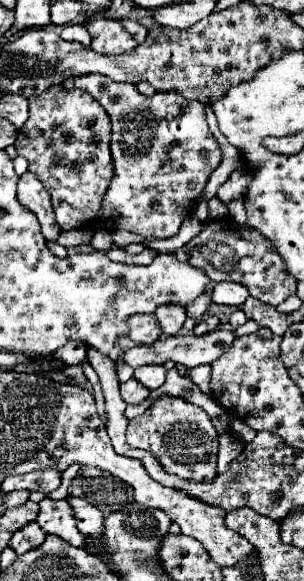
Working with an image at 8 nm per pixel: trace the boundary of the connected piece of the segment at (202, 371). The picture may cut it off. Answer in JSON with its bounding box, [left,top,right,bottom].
[189,364,213,396]

